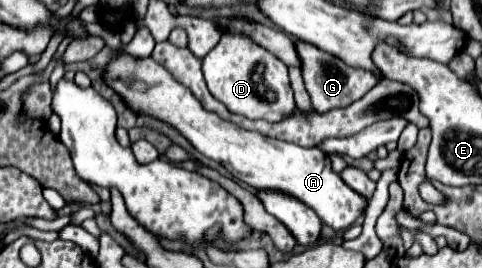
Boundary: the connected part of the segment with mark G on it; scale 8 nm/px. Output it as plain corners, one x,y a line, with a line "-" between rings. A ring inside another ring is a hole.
295,42
295,50
301,60
301,76
305,82
305,90
309,92
313,110
317,110
319,114
325,114
333,108
345,108
345,106
353,104
369,88
373,88
377,84
377,78
371,72
367,72
363,68
353,68
353,66
345,64
341,58
327,54
325,50
319,50
317,46
313,46
309,42

